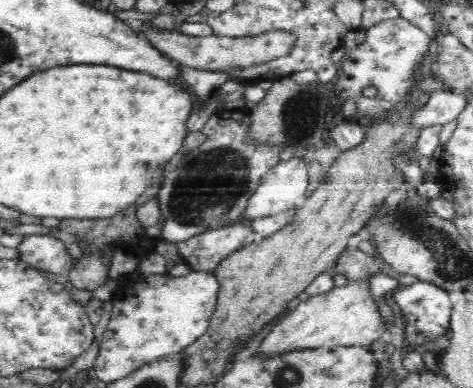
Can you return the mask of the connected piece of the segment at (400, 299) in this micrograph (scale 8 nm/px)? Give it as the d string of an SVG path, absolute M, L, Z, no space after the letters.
M416 282L404 287L399 287L398 292L391 298L392 302L400 307L404 315L405 335L403 336L406 344L413 346L424 346L425 341L437 341L444 338L451 328L451 314L453 303L450 301L449 294L428 282Z

